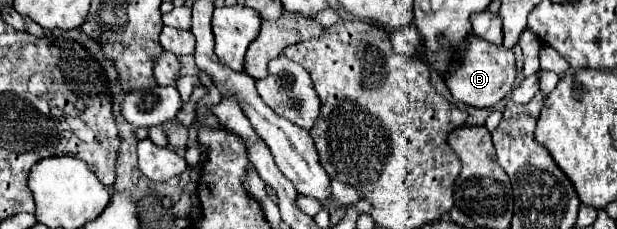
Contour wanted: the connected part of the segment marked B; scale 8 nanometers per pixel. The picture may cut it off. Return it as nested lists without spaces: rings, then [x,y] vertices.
[[[469,34],[463,44],[461,62],[445,78],[445,84],[451,90],[455,100],[477,108],[489,108],[495,106],[501,98],[505,98],[505,94],[511,92],[515,78],[517,78],[517,70],[515,70],[515,56],[511,50],[505,50],[503,46],[487,44],[483,38]]]

